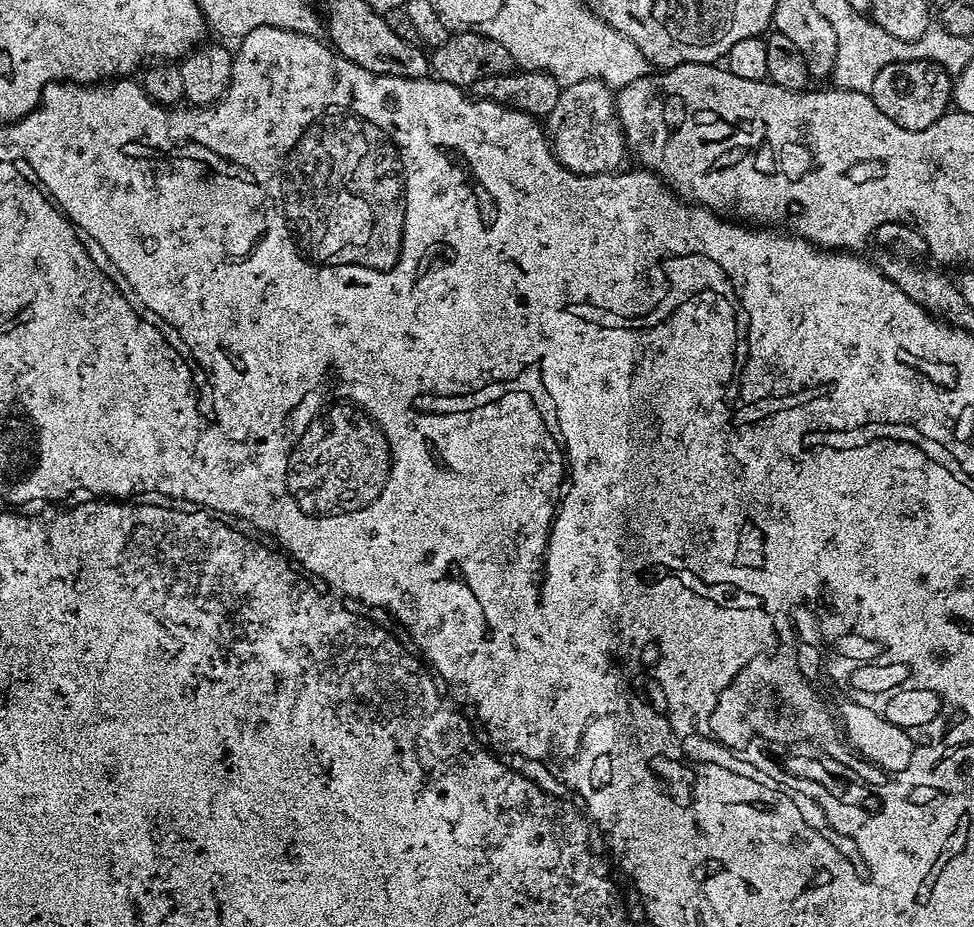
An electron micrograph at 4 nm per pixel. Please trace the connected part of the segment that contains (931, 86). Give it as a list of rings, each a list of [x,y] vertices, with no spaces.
[[[894,62],[882,70],[878,70],[878,78],[874,78],[871,90],[872,101],[890,122],[902,126],[906,130],[921,132],[932,128],[938,118],[949,111],[952,104],[952,86],[954,80],[944,68],[930,62]]]

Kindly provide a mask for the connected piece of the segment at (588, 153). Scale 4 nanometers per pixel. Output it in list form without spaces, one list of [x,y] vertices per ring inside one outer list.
[[[600,80],[574,82],[561,87],[558,103],[546,117],[546,135],[556,161],[579,176],[615,173],[623,165],[620,163],[624,156],[626,160],[624,133],[616,119],[614,92]]]

